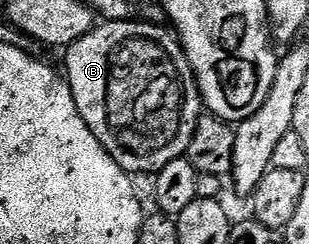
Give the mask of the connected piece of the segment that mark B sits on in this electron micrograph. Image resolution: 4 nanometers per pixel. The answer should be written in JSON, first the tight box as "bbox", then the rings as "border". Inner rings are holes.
{"bbox":[65,19,203,175],"border":[[[130,19],[125,21],[105,21],[98,24],[87,35],[83,35],[83,39],[74,41],[68,46],[65,57],[65,69],[69,72],[67,76],[67,87],[73,92],[73,103],[76,112],[80,113],[82,121],[87,123],[91,136],[97,140],[98,145],[104,147],[106,153],[113,156],[113,161],[119,163],[119,167],[126,174],[133,173],[150,173],[156,175],[161,172],[163,167],[167,167],[167,163],[171,163],[175,159],[185,157],[189,151],[189,144],[197,130],[197,123],[203,116],[203,102],[200,93],[197,92],[197,79],[193,72],[193,68],[189,66],[189,59],[185,55],[184,49],[181,48],[180,40],[172,32],[169,33],[157,23],[150,23],[148,20]]]}

